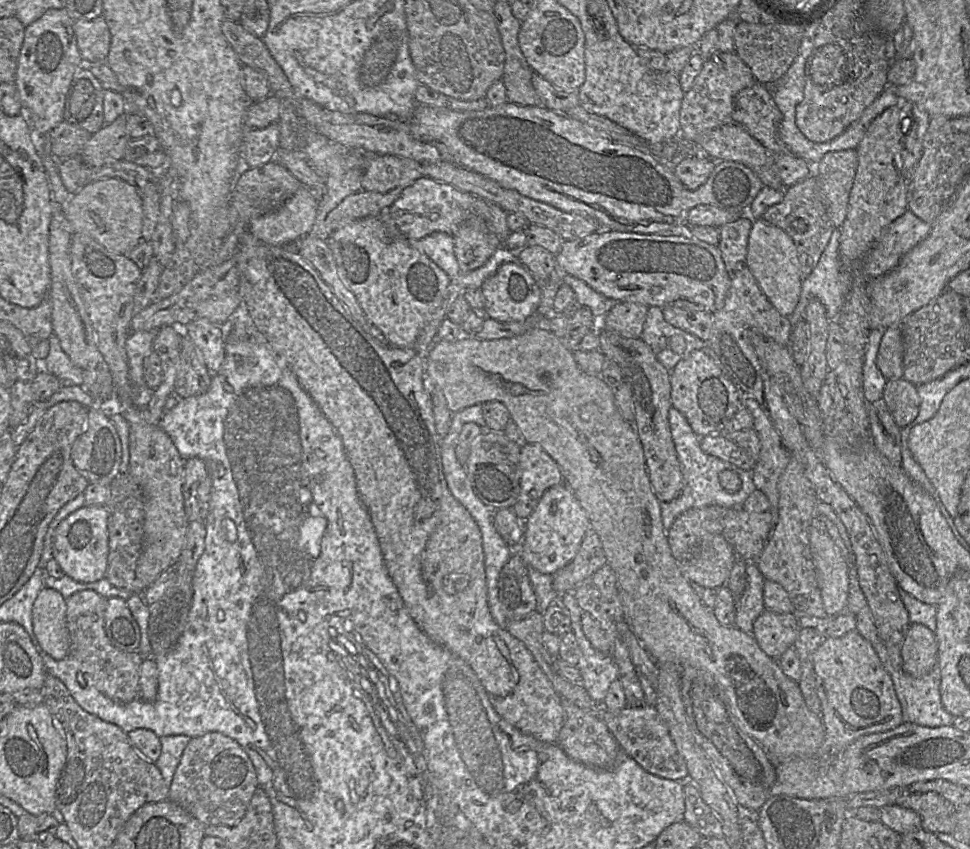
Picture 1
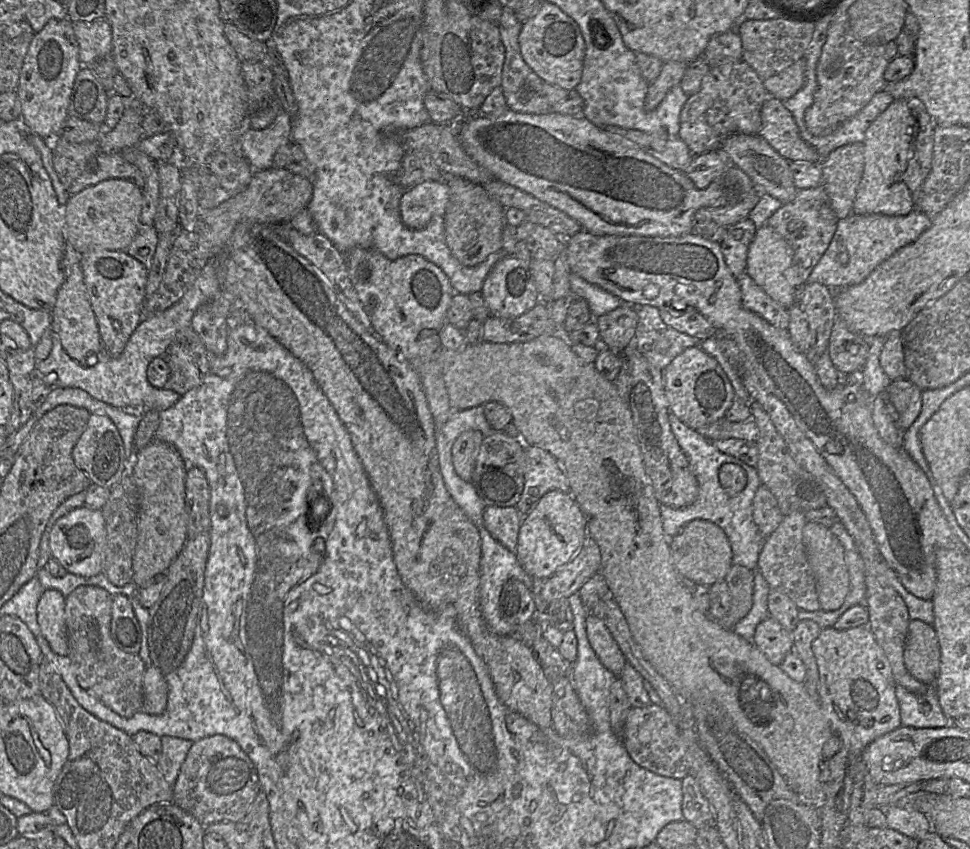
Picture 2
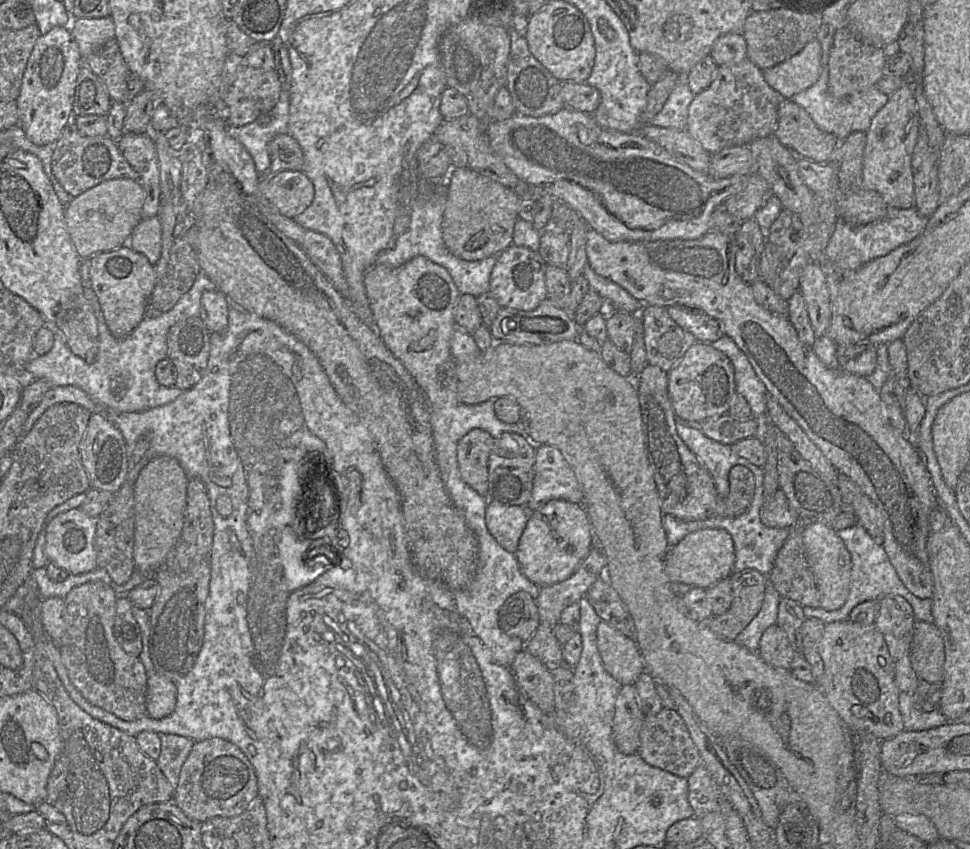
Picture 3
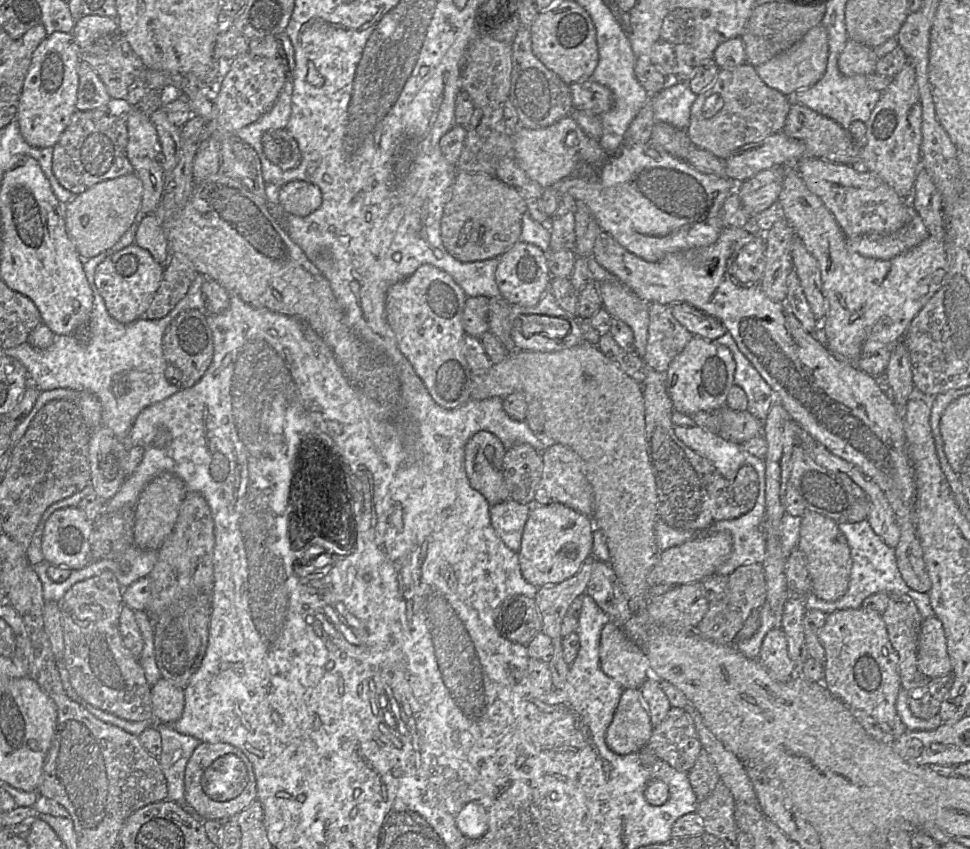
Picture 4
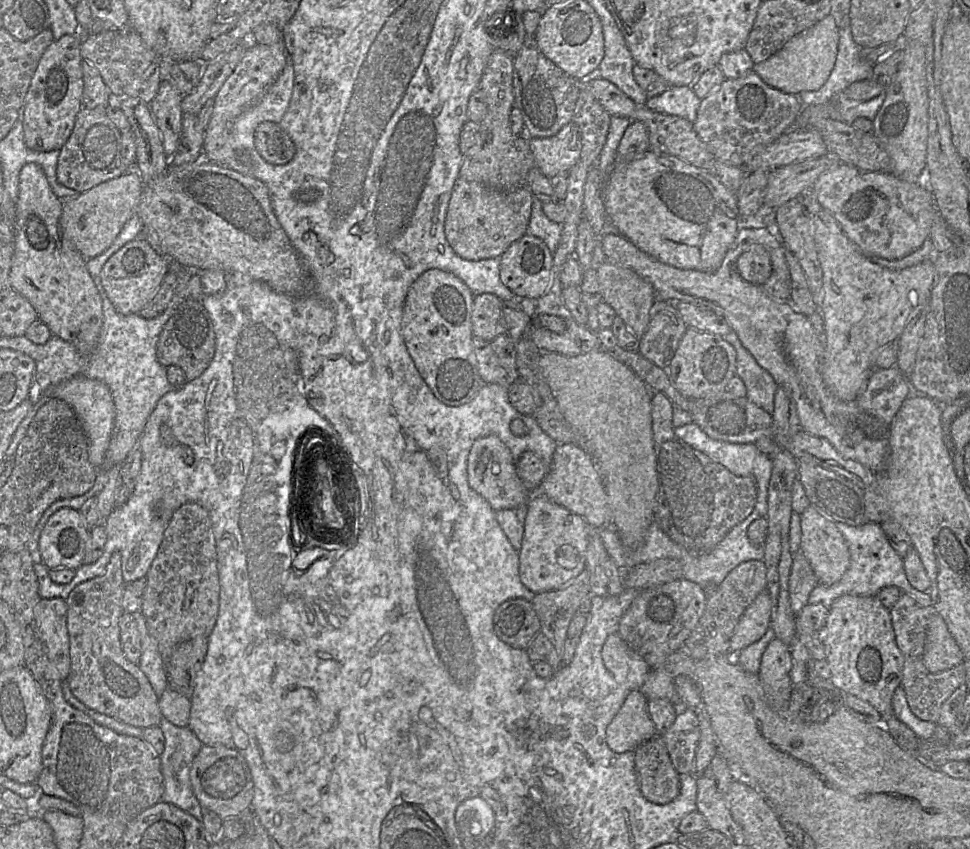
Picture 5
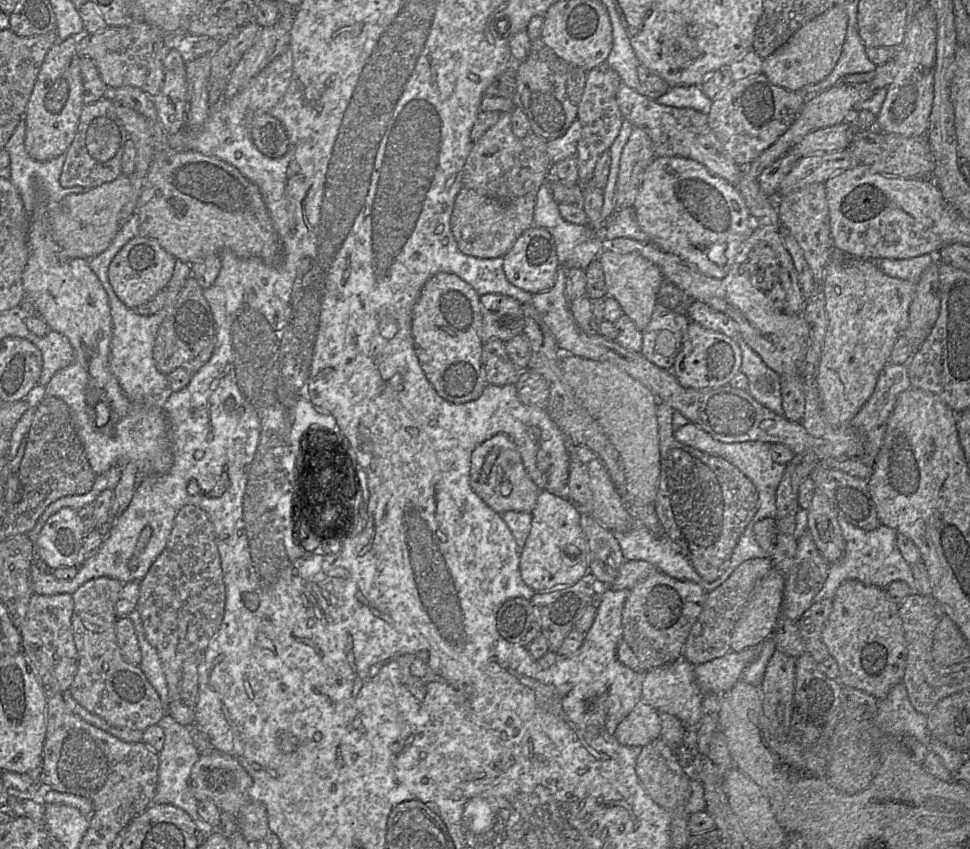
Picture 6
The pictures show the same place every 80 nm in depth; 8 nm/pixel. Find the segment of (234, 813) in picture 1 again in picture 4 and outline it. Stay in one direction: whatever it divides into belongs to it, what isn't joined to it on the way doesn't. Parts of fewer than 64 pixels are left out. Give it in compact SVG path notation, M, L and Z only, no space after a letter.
M201 742L190 756L184 774L184 798L201 820L227 820L257 798L251 762L241 750L228 743Z

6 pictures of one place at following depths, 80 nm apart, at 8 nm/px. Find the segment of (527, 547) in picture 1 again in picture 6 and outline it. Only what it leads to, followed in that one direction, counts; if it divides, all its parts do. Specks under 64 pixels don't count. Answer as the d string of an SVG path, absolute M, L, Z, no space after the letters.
M540 491L531 513L531 529L520 552L520 574L535 592L565 589L589 572L589 545L581 527L581 513L567 498Z

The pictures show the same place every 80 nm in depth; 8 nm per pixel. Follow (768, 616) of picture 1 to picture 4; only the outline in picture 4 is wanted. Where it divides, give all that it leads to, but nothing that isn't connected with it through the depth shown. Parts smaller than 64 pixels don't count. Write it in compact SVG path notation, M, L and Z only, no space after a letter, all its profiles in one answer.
M781 627L765 635L758 660L775 681L787 682L795 676L795 664L788 655L787 638Z

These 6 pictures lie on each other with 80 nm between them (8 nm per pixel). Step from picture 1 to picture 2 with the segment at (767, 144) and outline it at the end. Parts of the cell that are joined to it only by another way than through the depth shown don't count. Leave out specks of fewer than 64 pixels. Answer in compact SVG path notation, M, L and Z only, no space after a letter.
M769 97L761 108L761 121L758 135L784 159L789 162L820 162L817 151L801 139L798 126L782 100Z

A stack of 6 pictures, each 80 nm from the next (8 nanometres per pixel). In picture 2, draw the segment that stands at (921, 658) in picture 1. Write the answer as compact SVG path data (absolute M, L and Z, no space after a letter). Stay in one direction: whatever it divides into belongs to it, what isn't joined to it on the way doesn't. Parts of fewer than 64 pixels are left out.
M910 619L903 656L906 669L915 679L926 685L935 684L941 653L934 626Z

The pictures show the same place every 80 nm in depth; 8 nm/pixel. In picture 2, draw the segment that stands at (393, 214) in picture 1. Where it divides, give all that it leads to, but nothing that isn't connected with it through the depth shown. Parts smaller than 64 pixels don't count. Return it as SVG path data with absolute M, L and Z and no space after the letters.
M447 180L424 181L405 190L400 201L400 216L410 229L420 230L437 216L444 216L450 198Z

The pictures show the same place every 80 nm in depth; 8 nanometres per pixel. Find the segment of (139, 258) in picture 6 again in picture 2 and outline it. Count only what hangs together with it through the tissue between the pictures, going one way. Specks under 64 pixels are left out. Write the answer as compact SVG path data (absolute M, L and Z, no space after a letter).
M104 249L81 254L80 264L91 307L97 319L102 347L111 357L119 357L143 319L148 269L126 251Z

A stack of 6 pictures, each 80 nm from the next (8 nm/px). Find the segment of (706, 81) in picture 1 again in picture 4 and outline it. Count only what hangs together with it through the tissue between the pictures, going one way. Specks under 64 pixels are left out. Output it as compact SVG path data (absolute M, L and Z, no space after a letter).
M746 62L719 69L714 82L697 95L685 131L695 147L725 160L741 147L781 132L791 105L787 96L767 86L755 67Z

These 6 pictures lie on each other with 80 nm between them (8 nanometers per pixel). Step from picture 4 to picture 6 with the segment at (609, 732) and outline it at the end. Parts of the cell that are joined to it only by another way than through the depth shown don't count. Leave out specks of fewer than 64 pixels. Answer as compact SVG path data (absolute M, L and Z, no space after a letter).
M641 699L617 726L615 738L624 746L644 747L660 738L660 733L659 712Z

